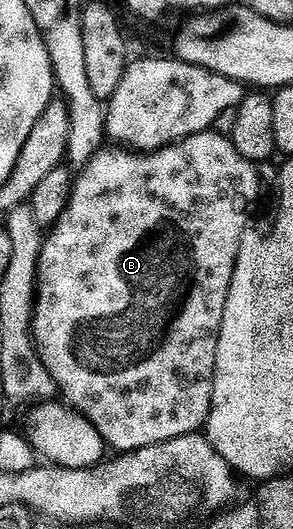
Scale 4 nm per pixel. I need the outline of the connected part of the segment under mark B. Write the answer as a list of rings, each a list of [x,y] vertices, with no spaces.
[[[210,130],[148,154],[138,154],[120,146],[102,147],[80,169],[81,177],[77,176],[72,181],[69,205],[57,223],[48,229],[41,245],[33,306],[33,339],[41,361],[57,383],[58,393],[62,397],[65,395],[64,403],[88,418],[106,445],[112,451],[114,448],[114,453],[138,452],[140,448],[200,433],[206,427],[213,405],[213,379],[223,310],[227,310],[227,294],[231,290],[231,278],[239,258],[239,242],[251,219],[249,204],[261,196],[261,176],[257,168],[254,161],[243,158],[243,154],[235,150],[230,137]]]

